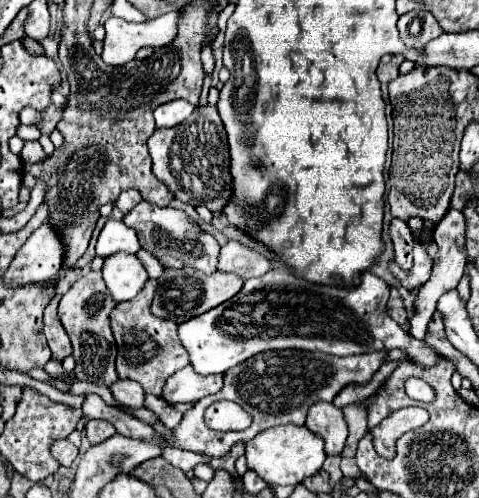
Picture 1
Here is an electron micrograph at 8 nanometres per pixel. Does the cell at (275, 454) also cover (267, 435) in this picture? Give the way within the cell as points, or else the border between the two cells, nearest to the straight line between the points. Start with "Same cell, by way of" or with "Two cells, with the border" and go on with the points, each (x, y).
Same cell, by way of (267, 446)

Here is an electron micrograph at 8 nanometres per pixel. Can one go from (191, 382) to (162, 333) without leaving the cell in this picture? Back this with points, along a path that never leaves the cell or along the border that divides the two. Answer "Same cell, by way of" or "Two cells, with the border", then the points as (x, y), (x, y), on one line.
Two cells, with the border (162, 397), (163, 385), (166, 383), (166, 380), (170, 376), (173, 376), (176, 372), (178, 372), (178, 370), (185, 368), (187, 365)

